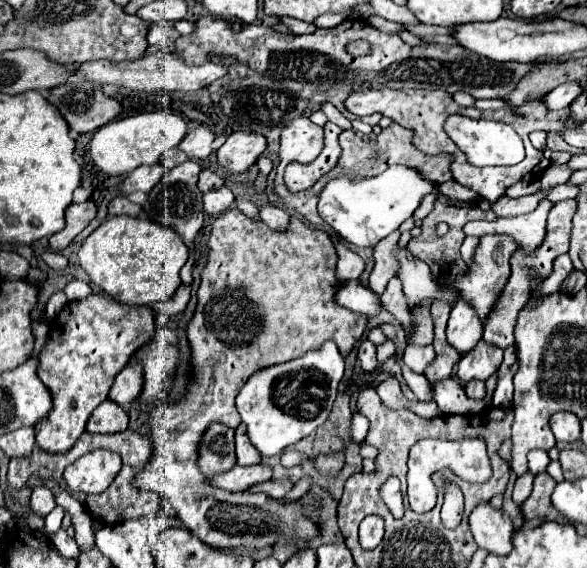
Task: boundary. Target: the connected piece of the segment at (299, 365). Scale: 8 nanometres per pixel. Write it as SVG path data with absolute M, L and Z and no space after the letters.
M325 342L321 350L307 352L305 356L283 364L261 368L247 380L237 394L237 410L247 426L251 444L261 452L261 456L281 454L283 448L309 436L327 420L343 370L345 362L337 344Z

